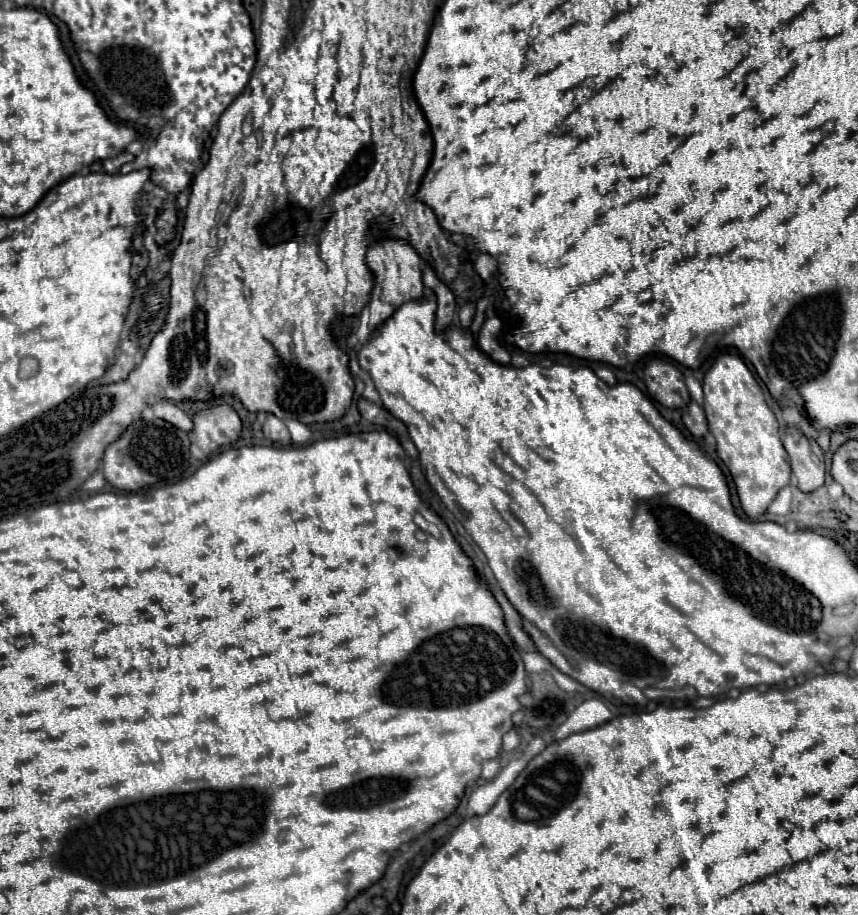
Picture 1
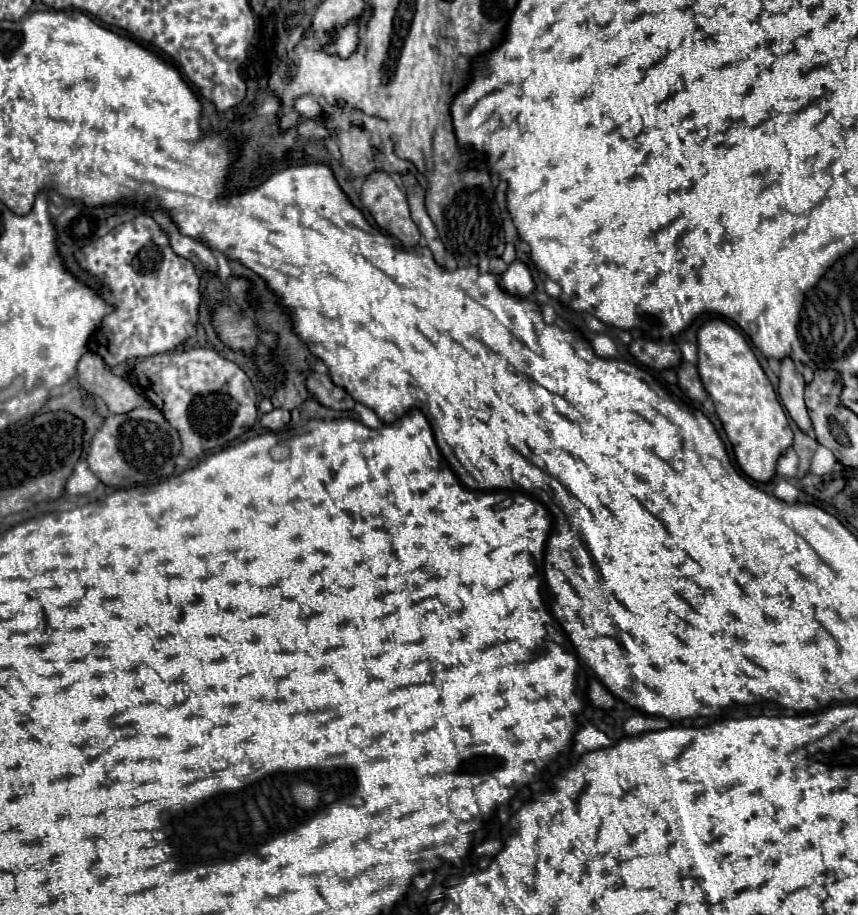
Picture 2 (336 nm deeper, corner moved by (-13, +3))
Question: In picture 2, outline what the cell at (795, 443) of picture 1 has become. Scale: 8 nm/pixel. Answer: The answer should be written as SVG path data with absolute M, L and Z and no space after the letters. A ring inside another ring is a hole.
M792 359L782 361L782 373L780 373L780 399L794 423L800 427L800 431L810 433L812 421L808 417L808 409L804 403L804 379L800 371L796 369L796 363Z

